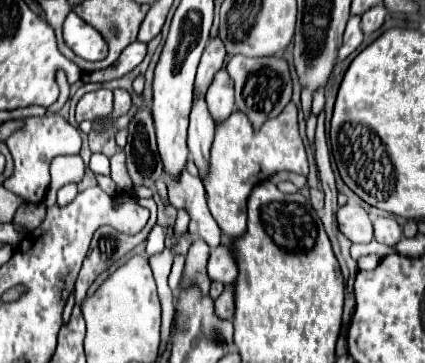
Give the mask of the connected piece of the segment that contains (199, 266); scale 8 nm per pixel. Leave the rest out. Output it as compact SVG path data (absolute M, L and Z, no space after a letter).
M195 239L189 253L187 253L187 261L185 261L185 281L183 283L191 283L195 281L203 293L209 293L209 285L211 279L207 275L207 257L209 257L209 245L203 239Z

